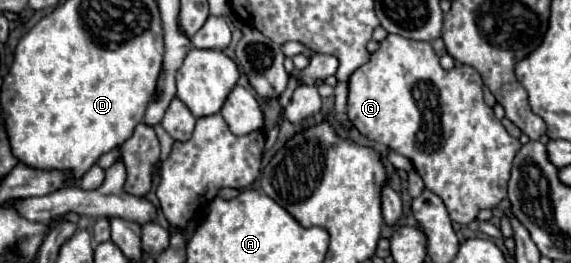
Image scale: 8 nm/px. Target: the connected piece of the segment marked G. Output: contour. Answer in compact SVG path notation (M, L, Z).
M388 35L388 37L380 43L380 49L378 49L376 53L372 53L370 63L366 63L366 65L362 65L358 71L354 71L354 75L350 77L348 85L350 85L350 91L348 91L348 107L346 107L346 111L348 111L348 119L354 123L354 127L356 127L362 135L366 135L368 139L380 141L380 143L388 145L392 151L396 151L396 153L408 157L408 159L414 163L414 167L416 167L416 171L420 173L420 177L424 179L426 189L430 189L432 193L436 193L436 195L444 201L444 205L446 205L448 215L450 215L452 221L456 221L456 223L460 223L460 225L468 225L470 221L476 219L476 215L478 215L480 209L494 209L494 207L498 207L500 201L506 197L506 183L508 183L508 179L510 179L512 159L514 159L514 155L516 155L516 151L518 151L518 147L520 147L520 141L508 135L508 131L504 129L504 125L494 117L492 107L488 107L488 105L484 103L484 99L482 99L482 77L478 75L478 71L474 71L474 69L468 67L468 65L456 65L454 69L444 71L444 69L440 67L440 63L438 63L438 55L436 55L434 49L430 47L430 43L406 39L406 37L402 37L402 35Z

